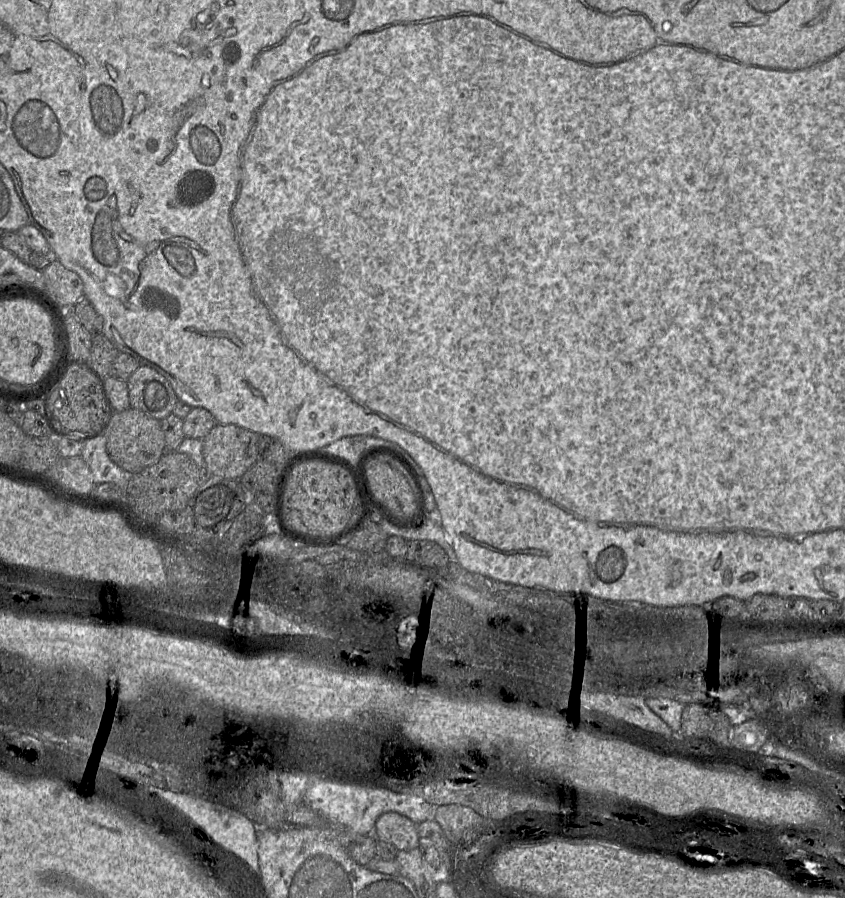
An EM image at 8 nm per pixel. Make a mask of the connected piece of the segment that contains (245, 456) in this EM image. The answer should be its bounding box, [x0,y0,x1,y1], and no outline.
[203,424,259,480]

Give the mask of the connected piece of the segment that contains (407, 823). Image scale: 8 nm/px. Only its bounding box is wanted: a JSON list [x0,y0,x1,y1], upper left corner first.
[373,812,419,851]

